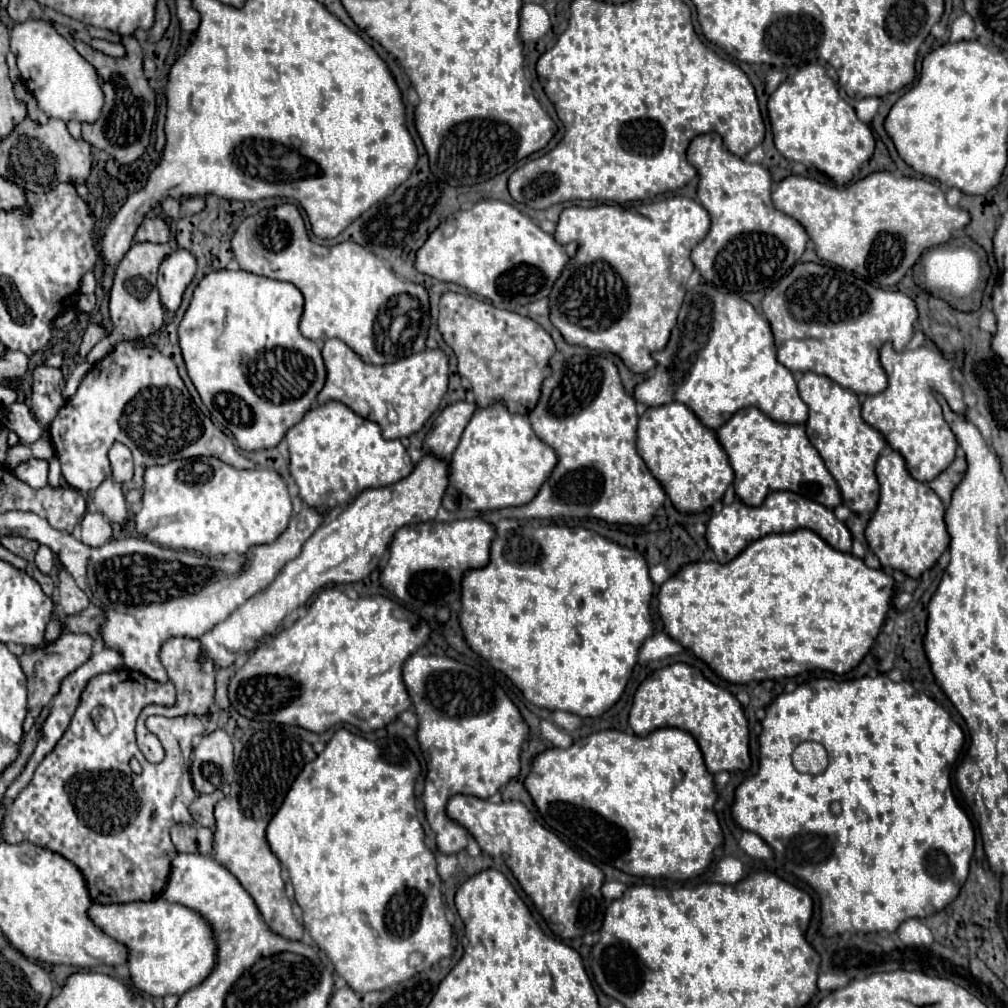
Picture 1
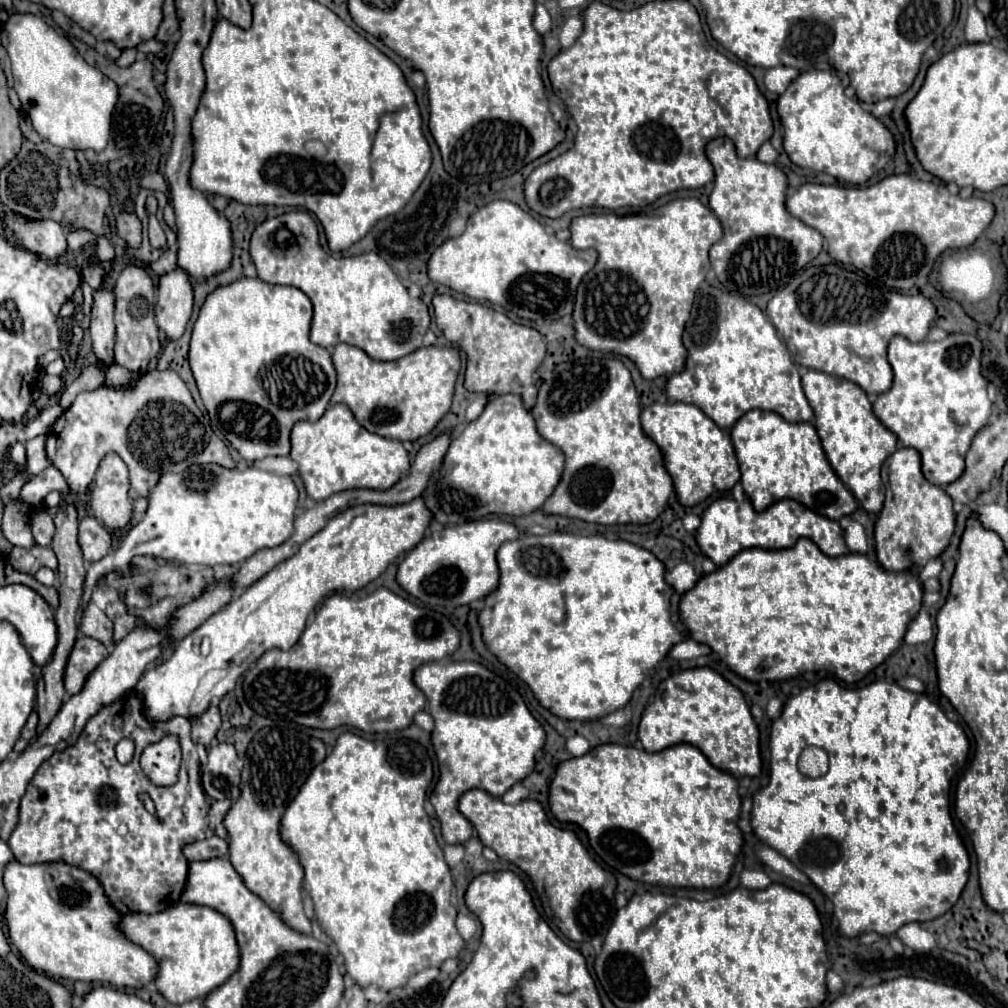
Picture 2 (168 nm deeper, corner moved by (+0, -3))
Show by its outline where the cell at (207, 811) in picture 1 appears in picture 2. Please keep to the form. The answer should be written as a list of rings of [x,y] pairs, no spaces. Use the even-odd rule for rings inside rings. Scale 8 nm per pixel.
[[[221,800],[221,802],[213,802],[211,810],[209,810],[209,828],[219,836],[219,838],[227,838],[227,830],[223,826],[223,818],[231,808],[231,800]]]

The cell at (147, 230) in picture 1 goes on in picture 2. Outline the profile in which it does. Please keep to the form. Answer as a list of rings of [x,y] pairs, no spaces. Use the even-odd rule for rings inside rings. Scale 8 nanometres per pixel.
[[[125,212],[117,214],[115,228],[117,228],[117,236],[123,238],[131,248],[139,248],[139,244],[141,244],[141,224],[139,224],[135,214],[125,214]]]

